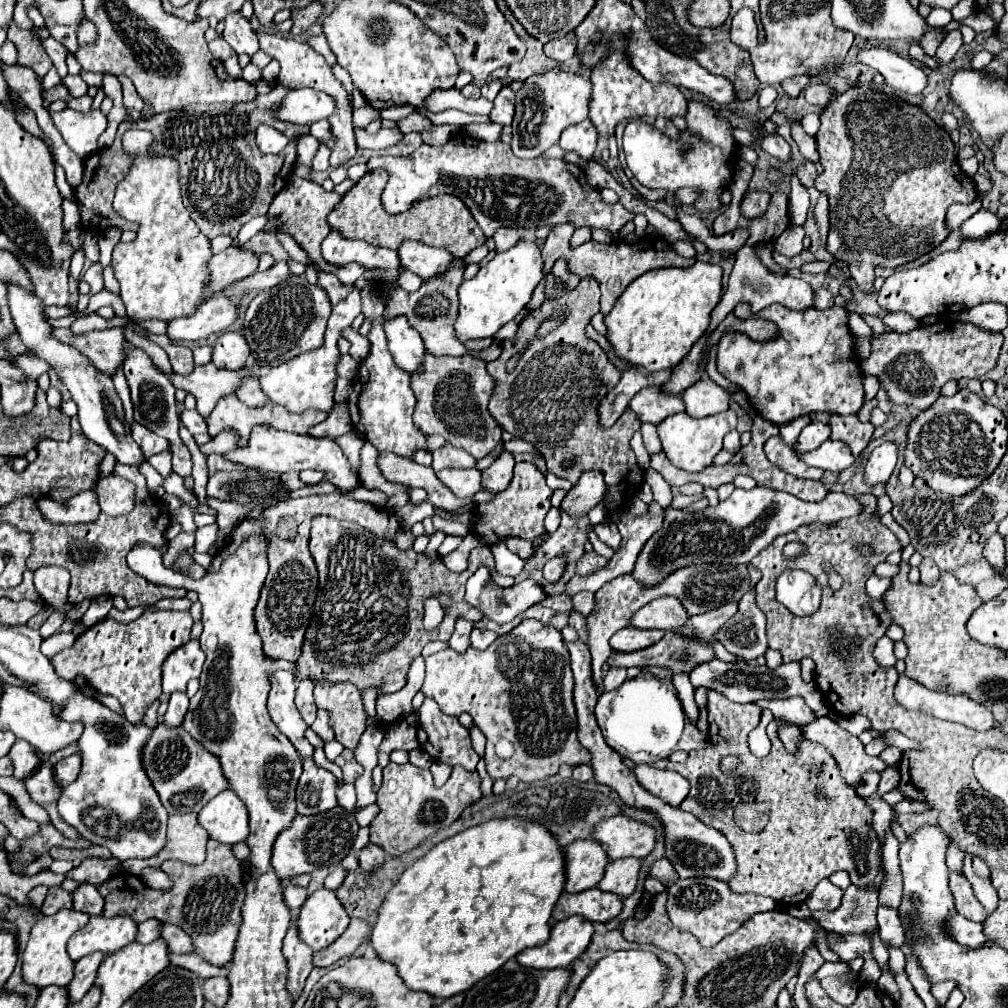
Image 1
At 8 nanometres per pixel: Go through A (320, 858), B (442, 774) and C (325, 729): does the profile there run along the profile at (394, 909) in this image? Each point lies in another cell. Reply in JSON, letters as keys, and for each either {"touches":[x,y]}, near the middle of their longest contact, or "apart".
{"A":"apart","B":"apart","C":"apart"}

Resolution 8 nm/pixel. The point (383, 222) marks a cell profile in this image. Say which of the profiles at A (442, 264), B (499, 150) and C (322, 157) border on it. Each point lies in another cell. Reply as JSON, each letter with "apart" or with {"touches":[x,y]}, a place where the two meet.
{"A":{"touches":[429,245]},"B":{"touches":[423,200]},"C":"apart"}

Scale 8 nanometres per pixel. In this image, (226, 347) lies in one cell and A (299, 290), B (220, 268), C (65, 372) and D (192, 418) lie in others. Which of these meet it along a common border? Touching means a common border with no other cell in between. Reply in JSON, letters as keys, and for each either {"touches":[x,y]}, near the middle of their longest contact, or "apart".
{"A":{"touches":[246,342]},"B":"apart","C":"apart","D":"apart"}

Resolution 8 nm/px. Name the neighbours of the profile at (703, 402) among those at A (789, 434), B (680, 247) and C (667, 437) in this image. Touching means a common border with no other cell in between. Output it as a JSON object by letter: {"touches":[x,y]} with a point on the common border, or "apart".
{"A":"apart","B":"apart","C":{"touches":[705,416]}}

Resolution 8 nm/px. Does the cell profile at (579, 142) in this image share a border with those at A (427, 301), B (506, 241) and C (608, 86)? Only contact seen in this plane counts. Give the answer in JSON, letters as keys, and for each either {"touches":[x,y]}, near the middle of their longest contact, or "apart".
{"A":"apart","B":"apart","C":{"touches":[593,126]}}

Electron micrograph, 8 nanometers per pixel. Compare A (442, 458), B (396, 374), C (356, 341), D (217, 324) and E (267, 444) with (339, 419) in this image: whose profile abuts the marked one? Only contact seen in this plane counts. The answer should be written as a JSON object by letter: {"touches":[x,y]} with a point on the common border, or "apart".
{"A":"apart","B":{"touches":[350,415]},"C":"apart","D":"apart","E":{"touches":[320,436]}}

